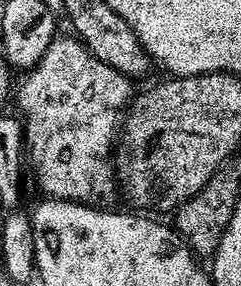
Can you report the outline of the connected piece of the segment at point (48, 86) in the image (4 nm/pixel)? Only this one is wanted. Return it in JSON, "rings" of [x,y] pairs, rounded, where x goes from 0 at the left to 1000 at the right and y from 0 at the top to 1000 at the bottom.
{"rings":[[[228,129],[158,227],[91,262],[83,301],[75,290],[71,343],[79,329],[79,371],[95,381],[87,413],[104,430],[104,524],[129,535],[162,591],[162,650],[199,678],[199,696],[427,713],[477,650],[485,664],[485,594],[465,556],[456,566],[444,549],[461,538],[477,479],[490,469],[498,479],[519,388],[552,353],[552,287],[485,238],[402,210],[324,129],[290,129]]]}

